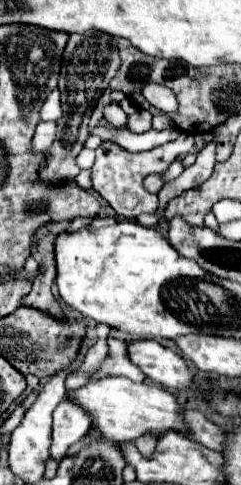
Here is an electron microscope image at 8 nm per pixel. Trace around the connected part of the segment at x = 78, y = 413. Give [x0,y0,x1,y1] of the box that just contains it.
[50,399,90,463]

